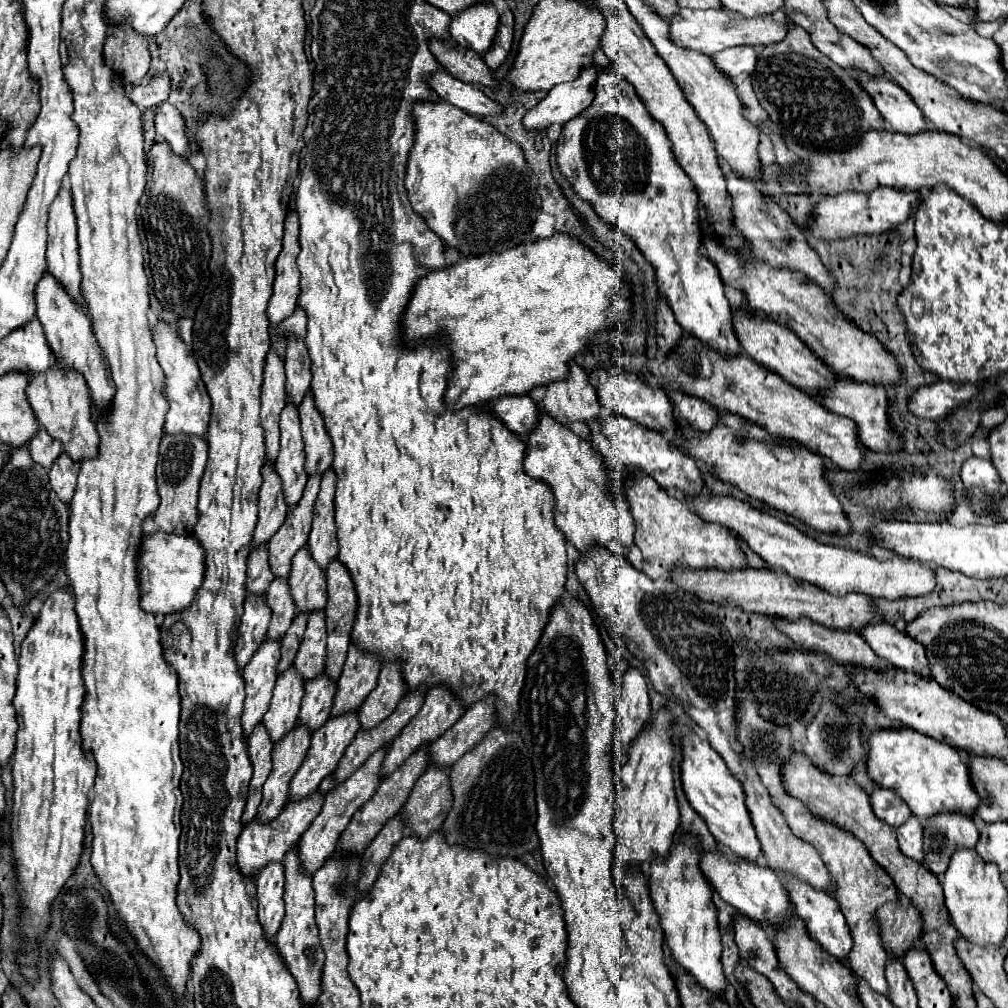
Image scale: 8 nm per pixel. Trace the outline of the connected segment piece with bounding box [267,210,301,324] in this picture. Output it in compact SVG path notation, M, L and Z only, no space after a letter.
M289 210L285 218L285 238L283 238L283 250L277 258L277 278L273 284L273 296L269 300L267 316L271 324L283 322L287 316L291 316L297 308L299 298L299 268L297 268L297 256L299 256L301 244L299 244L299 218L295 210Z

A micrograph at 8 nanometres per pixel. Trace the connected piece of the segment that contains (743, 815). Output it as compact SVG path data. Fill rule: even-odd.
M687 734L683 738L681 780L683 780L683 790L691 806L707 822L717 844L721 844L725 850L729 850L737 858L757 860L761 854L761 848L759 848L759 840L751 822L751 814L745 804L743 784L735 780L725 760L711 748L709 740L703 740L699 734Z

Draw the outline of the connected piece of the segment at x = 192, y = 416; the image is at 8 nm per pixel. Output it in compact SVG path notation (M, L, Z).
M157 322L157 326L153 328L153 340L157 346L157 360L165 372L167 384L165 394L169 400L169 412L165 416L165 432L205 436L211 420L211 398L207 394L207 386L201 380L201 372L195 364L191 348L181 342L173 322Z

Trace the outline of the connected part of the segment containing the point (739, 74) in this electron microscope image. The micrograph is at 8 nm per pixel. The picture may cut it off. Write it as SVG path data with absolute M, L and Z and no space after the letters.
M747 44L747 46L725 48L713 58L717 60L719 68L727 70L727 76L733 76L735 84L741 84L745 78L749 78L755 72L759 56L761 56L761 48Z

